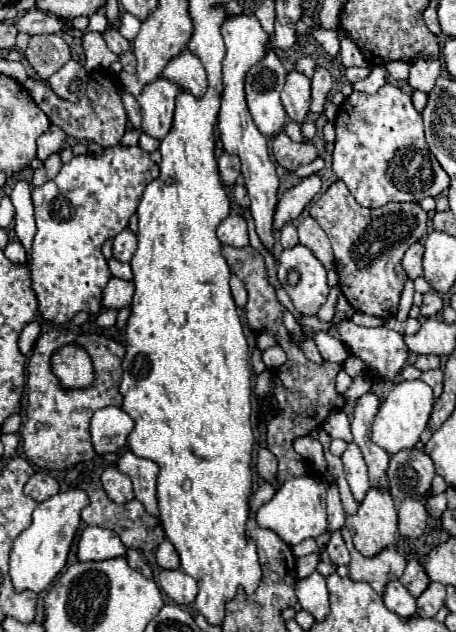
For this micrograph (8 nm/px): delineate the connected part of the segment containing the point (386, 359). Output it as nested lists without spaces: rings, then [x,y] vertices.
[[[343,321],[329,329],[329,335],[351,347],[351,353],[367,363],[381,379],[393,379],[407,361],[407,345],[403,335],[387,327],[359,327],[353,321]]]

